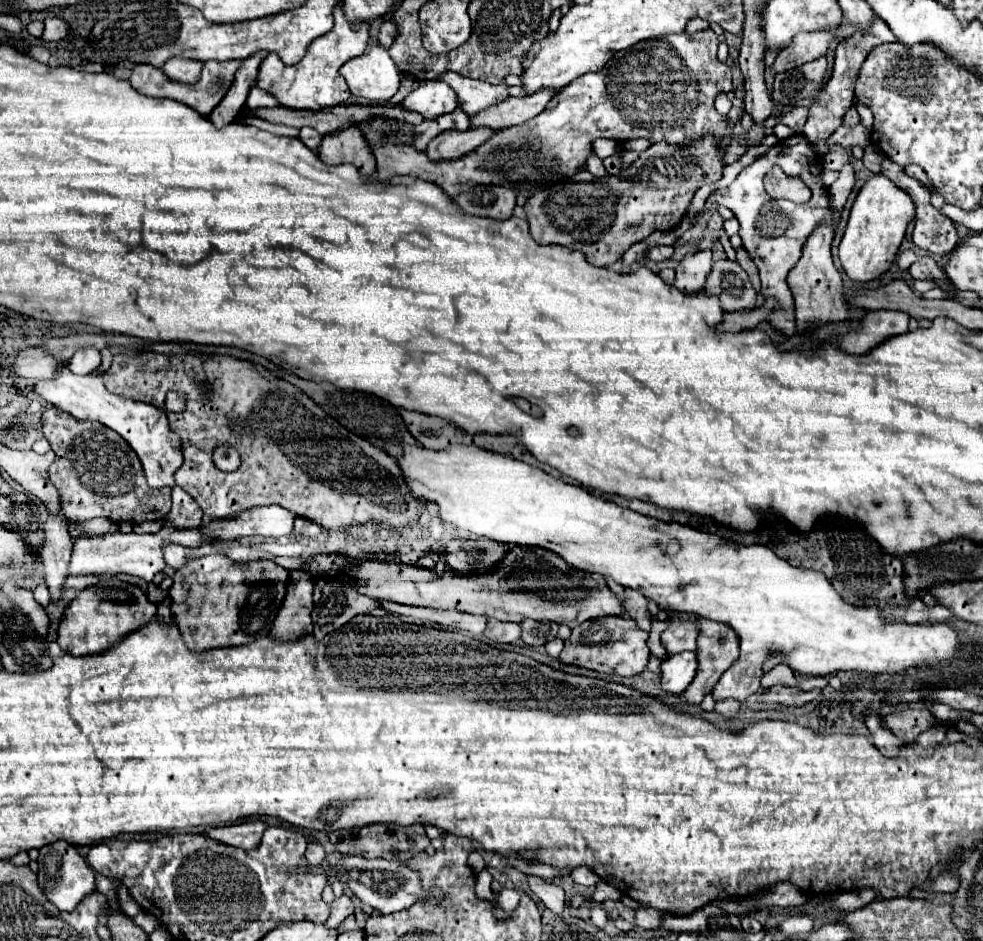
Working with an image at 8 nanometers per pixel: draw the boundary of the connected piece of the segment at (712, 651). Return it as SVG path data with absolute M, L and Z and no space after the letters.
M696 617L696 623L700 627L700 635L698 635L698 675L696 675L694 683L690 683L690 687L682 693L682 697L686 701L690 701L690 703L700 703L704 699L704 695L714 689L714 685L718 683L720 675L740 655L740 639L738 639L736 631L730 625L724 625L724 623L718 623L718 621L710 621L710 619L704 619L704 617Z

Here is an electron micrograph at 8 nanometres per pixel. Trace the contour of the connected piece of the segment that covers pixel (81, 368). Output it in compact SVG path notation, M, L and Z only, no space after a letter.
M78 349L70 359L68 367L76 375L88 375L100 365L100 353L96 349Z

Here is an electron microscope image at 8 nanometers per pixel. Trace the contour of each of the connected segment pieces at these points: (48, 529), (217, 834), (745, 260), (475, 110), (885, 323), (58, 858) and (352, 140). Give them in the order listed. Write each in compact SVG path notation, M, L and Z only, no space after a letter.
M50 513L44 521L44 545L42 559L46 571L46 585L52 601L60 601L64 595L64 581L68 577L68 561L72 553L72 537L68 533L68 521L60 513Z
M244 821L244 823L236 823L236 825L224 825L224 827L210 827L204 831L204 835L208 835L214 841L232 845L232 847L240 847L240 849L250 849L258 845L258 839L262 837L262 831L268 825L264 821Z
M740 247L740 249L736 249L736 261L738 261L738 265L748 273L748 277L750 277L750 281L752 281L752 287L756 289L756 291L760 291L760 279L758 279L758 269L754 267L754 261L750 259L750 255L748 255L748 251L744 249L744 247Z
M450 71L446 75L440 75L440 79L456 91L460 109L466 111L466 115L470 115L470 117L510 99L510 95L508 95L510 87L504 83L492 85L492 83L484 83L484 81L466 79L466 77L454 75Z
M870 311L862 321L862 329L846 333L840 339L840 345L850 353L864 355L864 351L874 349L884 339L906 333L908 319L910 317L902 311Z
M52 843L44 845L38 855L38 887L44 891L46 899L54 903L60 911L74 911L78 903L96 891L94 871L88 867L86 859L78 855L78 851L70 843Z
M348 125L344 129L324 135L318 147L318 155L328 165L352 163L362 175L372 175L372 171L376 169L376 159L366 147L358 125Z

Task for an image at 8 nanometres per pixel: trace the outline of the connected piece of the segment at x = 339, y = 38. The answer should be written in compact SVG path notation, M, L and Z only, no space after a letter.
M338 3L334 7L334 29L314 39L310 47L306 49L306 55L294 65L284 65L278 53L268 53L260 65L256 85L262 87L264 91L270 91L278 99L280 105L290 107L290 109L318 111L322 107L346 103L350 99L350 91L344 77L338 71L346 61L360 57L364 53L366 43L368 43L368 31L370 31L370 23L358 21L352 25L344 15L342 3Z

